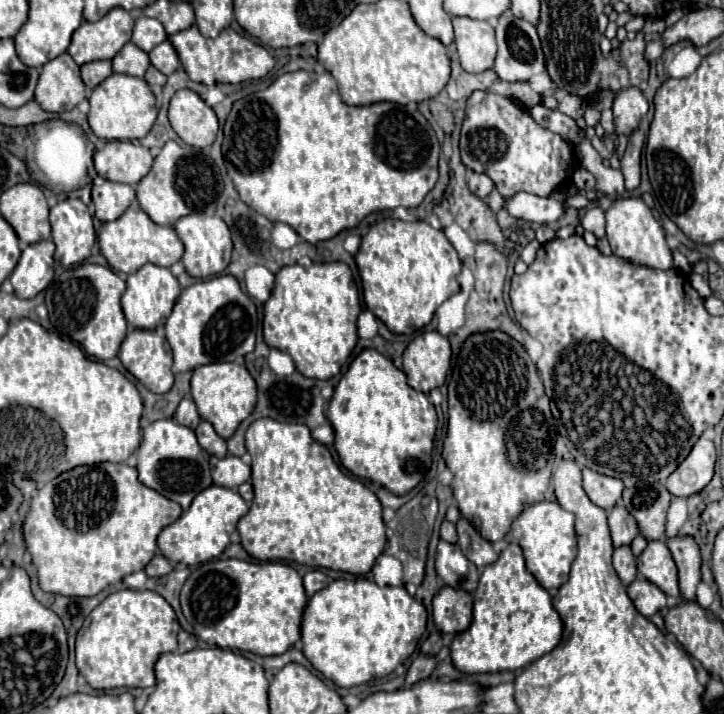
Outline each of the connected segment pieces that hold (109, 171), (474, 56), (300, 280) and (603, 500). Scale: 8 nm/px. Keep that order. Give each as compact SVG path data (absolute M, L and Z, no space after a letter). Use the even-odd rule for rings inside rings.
M110 140L94 154L98 176L112 182L128 182L136 186L152 168L152 154L148 148L130 140Z
M452 18L454 24L454 44L458 50L460 64L466 72L484 72L492 68L496 58L494 28L488 22L472 18Z
M328 262L328 264L312 264L308 268L300 264L284 266L276 274L272 296L264 302L264 342L270 348L278 348L288 352L294 360L294 366L306 378L328 380L340 372L346 364L350 352L356 346L356 318L360 314L360 298L358 288L352 280L352 272L344 262Z
M582 468L582 476L584 476L584 490L596 506L604 510L612 510L612 506L616 506L618 500L622 498L622 490L624 490L622 480L598 474L588 468Z

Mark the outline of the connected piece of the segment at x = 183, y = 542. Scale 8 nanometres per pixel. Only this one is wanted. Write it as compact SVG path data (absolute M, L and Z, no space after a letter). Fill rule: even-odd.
M210 486L202 490L190 504L190 508L170 526L158 534L160 552L174 564L200 564L212 560L224 552L230 544L230 534L236 530L238 520L248 512L244 498L230 488Z

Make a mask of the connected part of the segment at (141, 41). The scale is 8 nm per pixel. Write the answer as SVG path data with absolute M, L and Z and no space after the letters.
M138 16L136 18L134 32L132 32L132 42L140 50L150 52L154 46L164 42L166 38L168 38L168 34L166 34L164 26L156 18L148 18L148 16Z

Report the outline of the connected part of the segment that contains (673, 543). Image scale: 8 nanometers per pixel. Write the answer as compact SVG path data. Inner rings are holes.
M692 536L666 538L666 544L678 566L680 592L686 600L694 600L696 586L700 582L700 548Z

